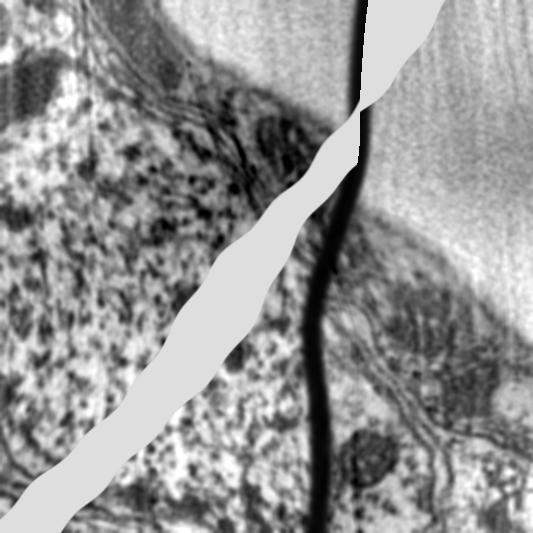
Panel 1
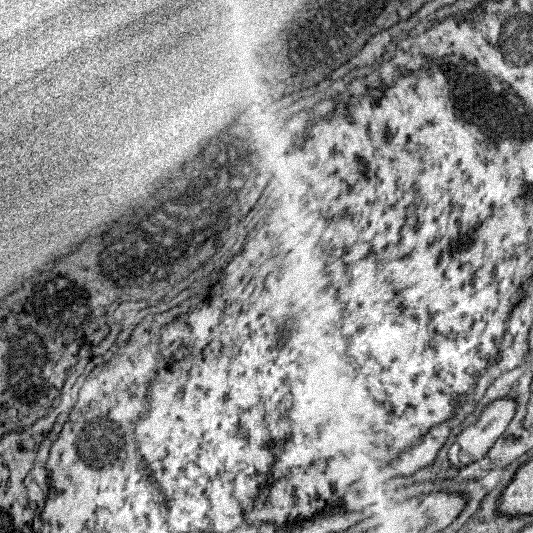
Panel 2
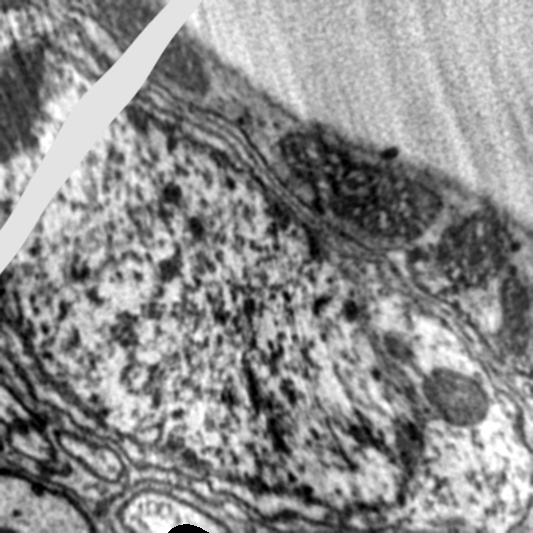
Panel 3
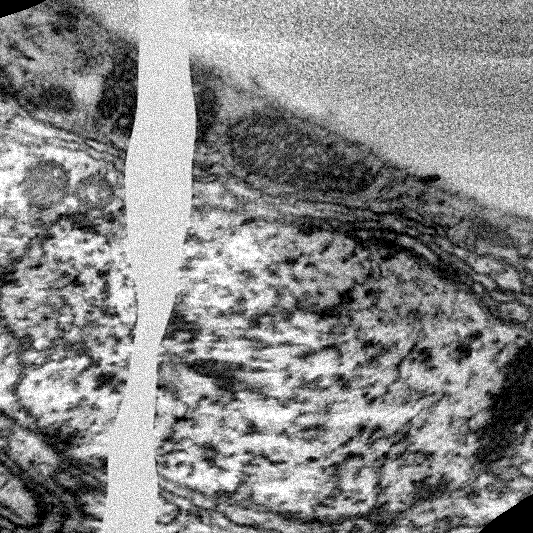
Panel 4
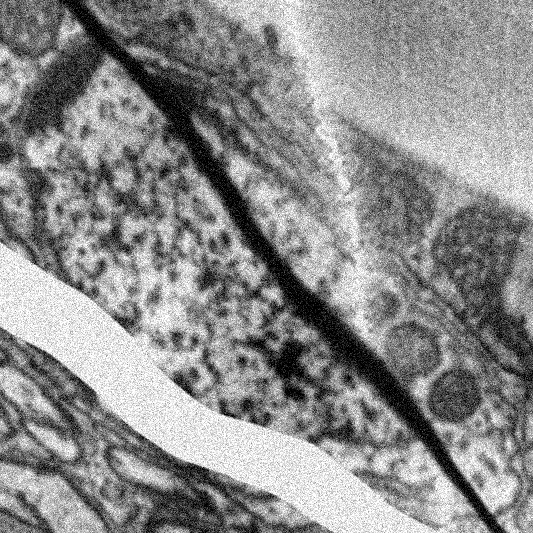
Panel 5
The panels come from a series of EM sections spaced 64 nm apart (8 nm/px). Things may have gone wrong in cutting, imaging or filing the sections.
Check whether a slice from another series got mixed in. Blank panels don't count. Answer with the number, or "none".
none

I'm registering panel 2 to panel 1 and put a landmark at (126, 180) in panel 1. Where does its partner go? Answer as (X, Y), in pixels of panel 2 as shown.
(367, 191)

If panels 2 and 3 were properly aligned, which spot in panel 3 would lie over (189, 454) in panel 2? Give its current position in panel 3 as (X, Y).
(356, 415)

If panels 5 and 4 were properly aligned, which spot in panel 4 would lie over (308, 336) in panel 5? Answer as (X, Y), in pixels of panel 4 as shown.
(120, 339)

